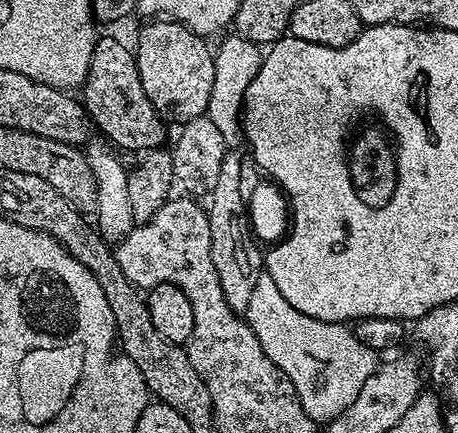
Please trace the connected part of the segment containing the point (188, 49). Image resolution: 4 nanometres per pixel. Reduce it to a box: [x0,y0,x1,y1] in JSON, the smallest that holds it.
[134,21,216,125]

